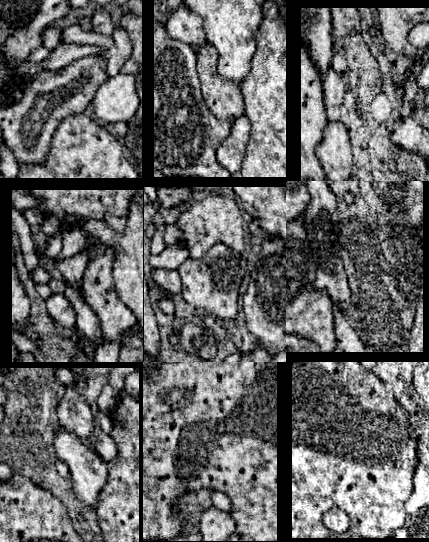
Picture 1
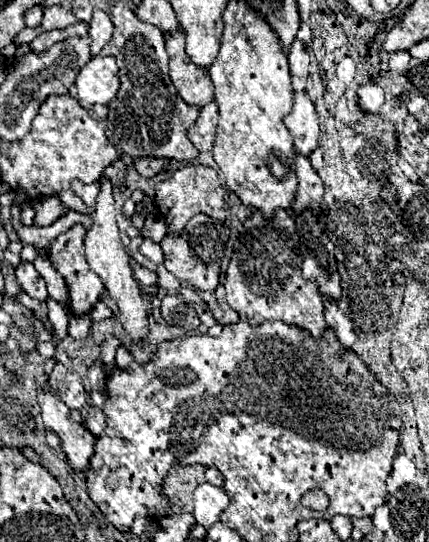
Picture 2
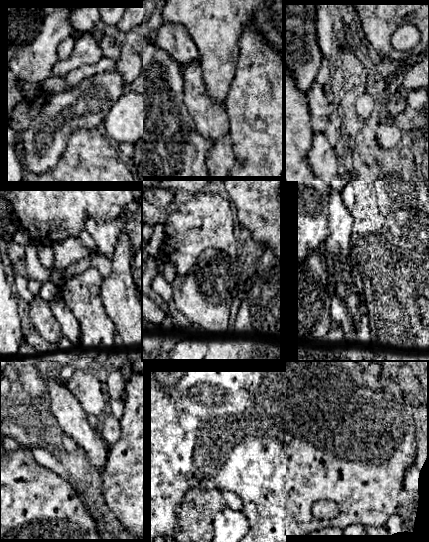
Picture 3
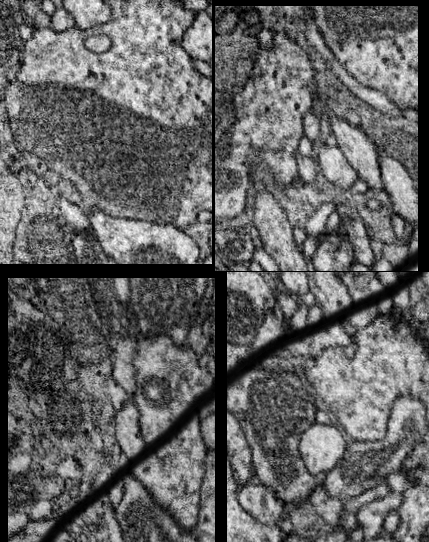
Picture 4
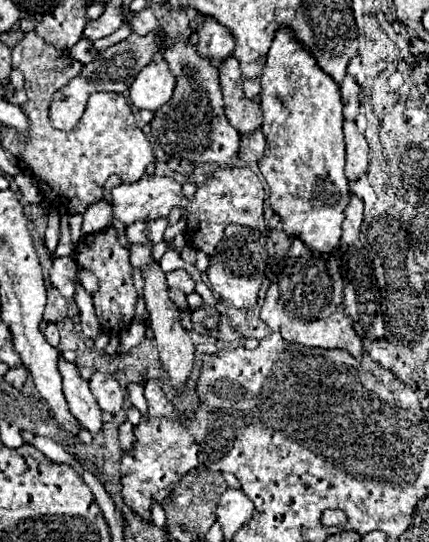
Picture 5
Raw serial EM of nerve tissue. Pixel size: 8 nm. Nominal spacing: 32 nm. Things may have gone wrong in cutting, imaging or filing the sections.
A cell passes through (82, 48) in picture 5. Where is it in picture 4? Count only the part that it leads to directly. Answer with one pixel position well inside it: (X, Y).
(396, 482)

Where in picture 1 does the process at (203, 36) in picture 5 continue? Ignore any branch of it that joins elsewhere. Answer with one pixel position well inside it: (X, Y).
(188, 28)

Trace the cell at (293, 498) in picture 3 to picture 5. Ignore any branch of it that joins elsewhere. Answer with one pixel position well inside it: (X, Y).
(304, 429)

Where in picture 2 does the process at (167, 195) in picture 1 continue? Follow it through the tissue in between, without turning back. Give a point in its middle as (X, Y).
(148, 167)

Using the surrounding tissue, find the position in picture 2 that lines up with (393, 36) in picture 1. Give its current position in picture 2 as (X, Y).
(357, 2)

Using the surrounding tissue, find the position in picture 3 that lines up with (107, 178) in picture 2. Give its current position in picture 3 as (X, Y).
(123, 222)

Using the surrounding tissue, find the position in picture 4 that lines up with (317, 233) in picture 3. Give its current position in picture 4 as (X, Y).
(148, 363)

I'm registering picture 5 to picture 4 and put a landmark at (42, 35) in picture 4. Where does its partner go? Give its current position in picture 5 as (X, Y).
(392, 531)

